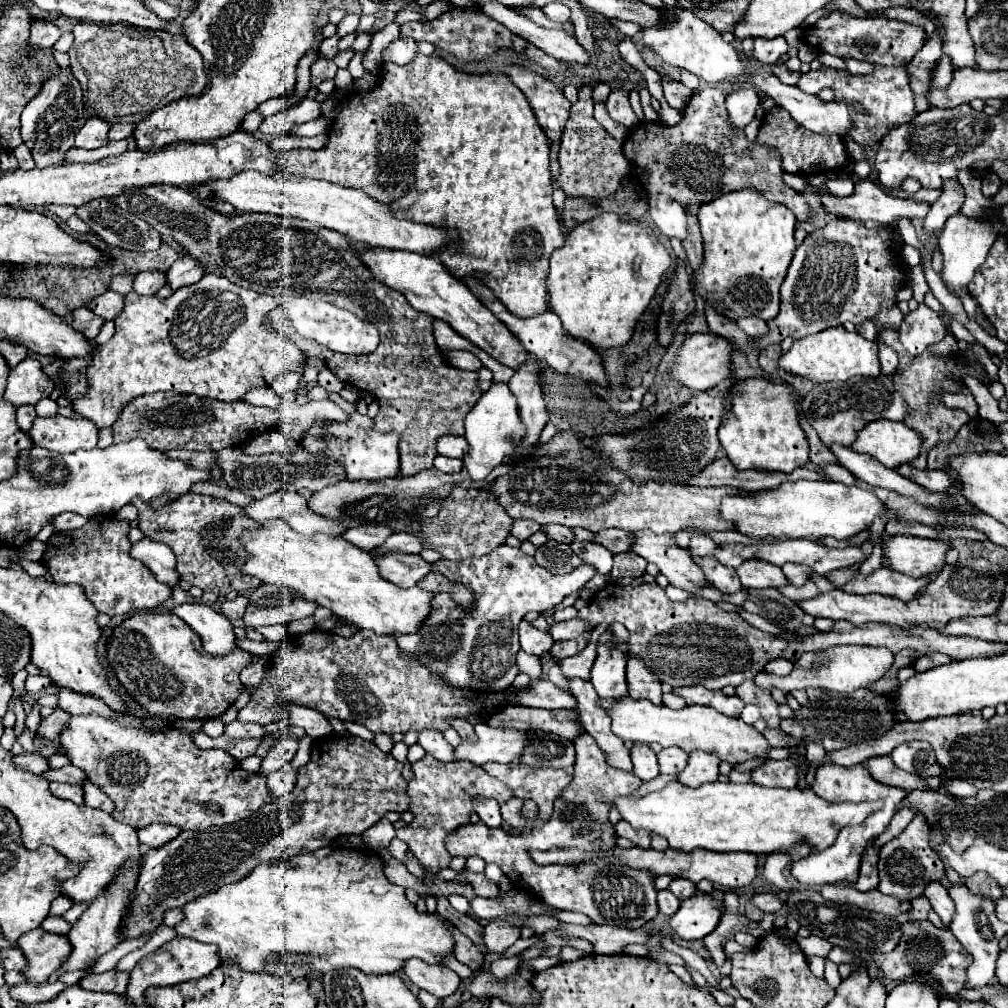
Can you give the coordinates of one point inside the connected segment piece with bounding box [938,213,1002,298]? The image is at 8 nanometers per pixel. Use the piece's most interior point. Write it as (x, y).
(964, 242)

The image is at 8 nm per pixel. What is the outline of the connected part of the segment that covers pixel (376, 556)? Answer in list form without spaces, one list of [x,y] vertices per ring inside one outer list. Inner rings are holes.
[[[374,548],[370,550],[370,556],[378,566],[378,574],[400,588],[416,586],[432,570],[432,564],[424,562],[422,556],[414,556],[414,554],[378,552]]]

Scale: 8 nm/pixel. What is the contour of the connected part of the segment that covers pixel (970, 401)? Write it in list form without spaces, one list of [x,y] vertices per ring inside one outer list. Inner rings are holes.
[[[968,388],[960,390],[958,394],[942,394],[940,392],[940,394],[936,394],[936,398],[940,398],[946,406],[954,406],[954,408],[966,410],[971,418],[978,416],[978,406],[976,406],[976,402],[974,402],[974,398],[972,398]]]

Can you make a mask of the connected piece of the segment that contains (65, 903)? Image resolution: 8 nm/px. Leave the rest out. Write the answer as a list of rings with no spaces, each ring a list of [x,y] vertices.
[[[58,896],[58,898],[52,902],[50,914],[54,914],[54,916],[62,916],[70,906],[72,906],[72,900],[70,900],[68,896]]]

